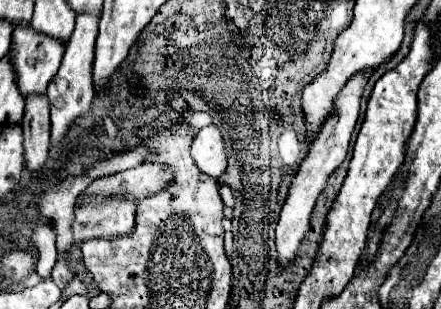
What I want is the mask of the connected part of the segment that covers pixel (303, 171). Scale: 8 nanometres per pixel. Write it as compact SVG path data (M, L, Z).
M365 70L357 76L353 76L345 88L339 92L333 114L327 118L327 122L323 124L321 132L317 134L317 138L313 140L313 144L309 146L309 154L305 156L305 160L301 162L291 186L289 186L289 196L283 204L279 222L277 222L277 230L275 230L275 246L277 246L277 264L281 270L289 270L293 266L293 262L297 260L301 242L305 240L307 232L309 232L309 222L311 222L311 212L315 208L315 202L319 198L319 194L325 190L327 180L331 176L331 172L345 160L347 156L347 148L351 142L351 134L353 128L357 124L359 118L359 106L361 106L361 94L363 94L363 86L369 80L369 76L373 74L373 70Z

